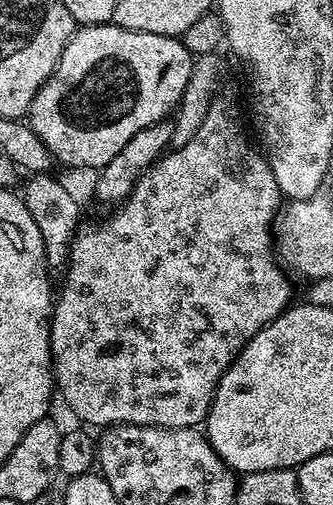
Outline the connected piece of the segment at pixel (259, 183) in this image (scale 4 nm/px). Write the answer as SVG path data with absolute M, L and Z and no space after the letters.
M216 98L206 113L198 133L186 145L169 150L160 156L141 175L128 198L115 208L109 219L101 223L85 222L72 239L69 259L63 272L64 288L59 288L54 299L50 320L50 345L52 346L52 373L54 387L64 398L64 403L89 428L103 429L118 423L133 423L147 427L195 427L207 420L208 410L222 373L238 357L238 353L267 323L274 322L287 311L292 299L292 283L287 271L274 254L274 224L282 210L282 196L278 181L274 181L274 169L255 146L248 144L244 132L246 119L240 116L240 107L232 99Z

